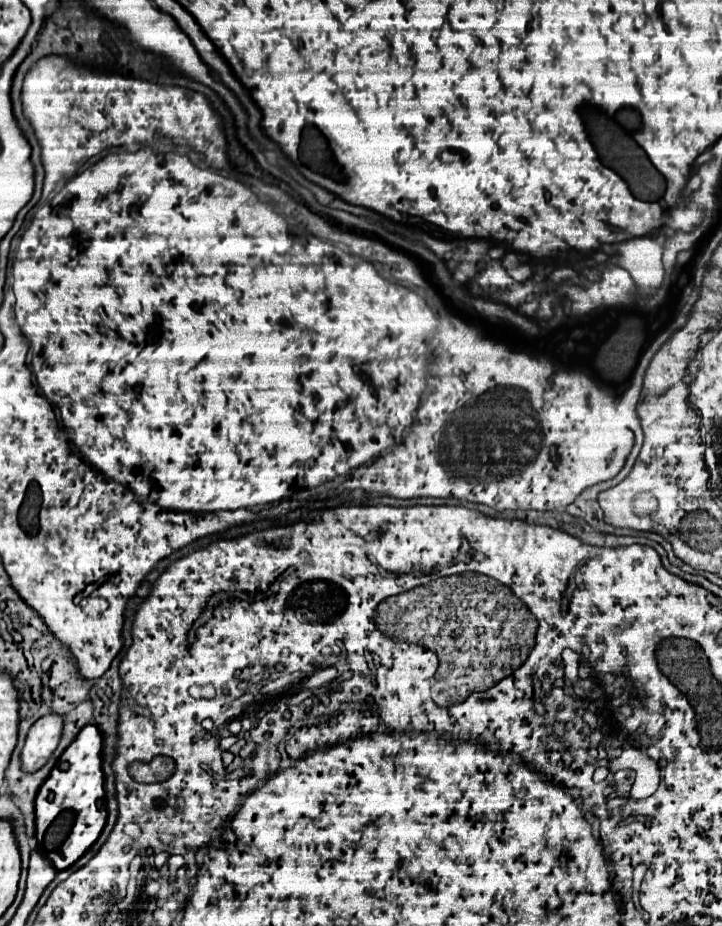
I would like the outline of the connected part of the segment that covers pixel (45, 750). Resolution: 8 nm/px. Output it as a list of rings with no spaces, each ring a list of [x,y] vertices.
[[[48,713],[40,717],[28,731],[26,745],[22,749],[22,769],[38,771],[58,747],[62,735],[62,717],[56,713]]]

